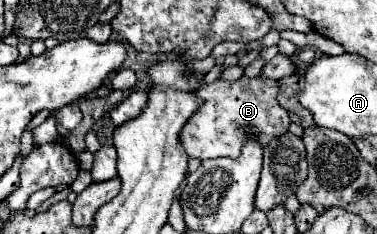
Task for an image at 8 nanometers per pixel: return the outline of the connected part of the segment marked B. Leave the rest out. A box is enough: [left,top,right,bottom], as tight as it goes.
[179,76,291,160]

